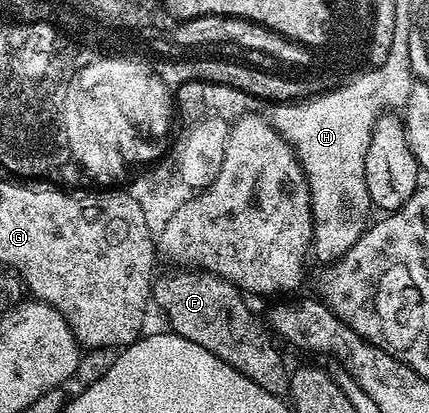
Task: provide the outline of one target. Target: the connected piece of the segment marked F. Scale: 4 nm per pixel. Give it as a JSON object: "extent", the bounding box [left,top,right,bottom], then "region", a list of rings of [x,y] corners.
{"extent":[153,269,289,397],"region":[[[175,269],[172,275],[160,274],[153,283],[153,303],[163,310],[163,315],[167,318],[167,323],[172,332],[197,345],[201,349],[209,349],[221,361],[225,361],[233,369],[245,373],[249,381],[257,381],[261,389],[280,397],[286,396],[289,391],[289,367],[283,364],[283,355],[275,348],[276,340],[272,332],[247,308],[244,292],[238,287],[234,287],[227,279],[222,279],[220,275],[215,275],[211,271],[202,269]]]}

